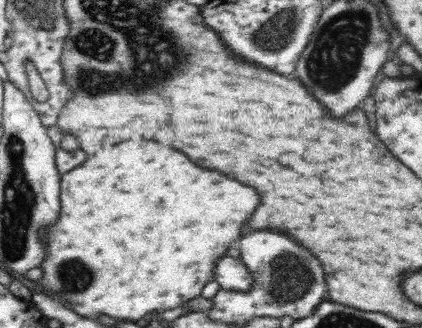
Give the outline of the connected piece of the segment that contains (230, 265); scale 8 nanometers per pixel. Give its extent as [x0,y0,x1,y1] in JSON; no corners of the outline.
[213,257,253,292]

